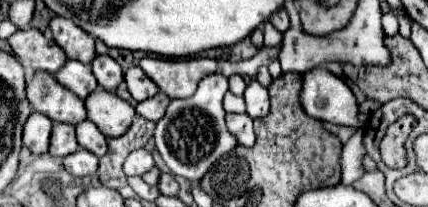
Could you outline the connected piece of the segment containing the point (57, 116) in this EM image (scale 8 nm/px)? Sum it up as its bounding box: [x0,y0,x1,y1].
[25,72,85,124]

